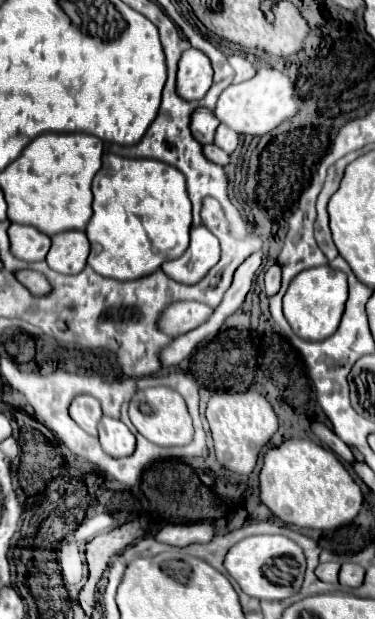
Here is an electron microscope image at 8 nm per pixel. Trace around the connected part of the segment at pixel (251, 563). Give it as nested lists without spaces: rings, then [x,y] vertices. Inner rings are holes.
[[[252,535],[238,541],[226,553],[224,567],[246,595],[260,601],[276,601],[292,597],[300,591],[306,571],[306,559],[302,549],[284,535]]]

